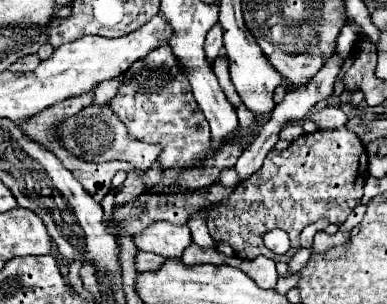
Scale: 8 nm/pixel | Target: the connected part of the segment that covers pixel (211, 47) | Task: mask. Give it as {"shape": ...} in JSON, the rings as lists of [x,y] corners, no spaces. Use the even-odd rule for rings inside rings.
{"shape":[[[215,24],[209,30],[207,40],[205,40],[205,54],[209,58],[209,64],[219,56],[221,48],[223,48],[223,28],[221,28],[221,24]]]}

